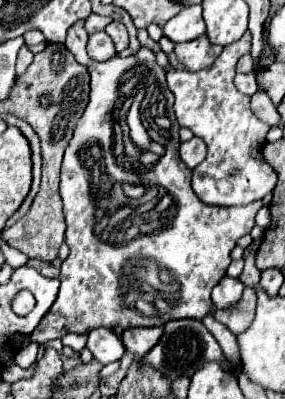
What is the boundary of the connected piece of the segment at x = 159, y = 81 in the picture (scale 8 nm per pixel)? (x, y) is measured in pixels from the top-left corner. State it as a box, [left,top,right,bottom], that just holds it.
[30,21,262,345]

